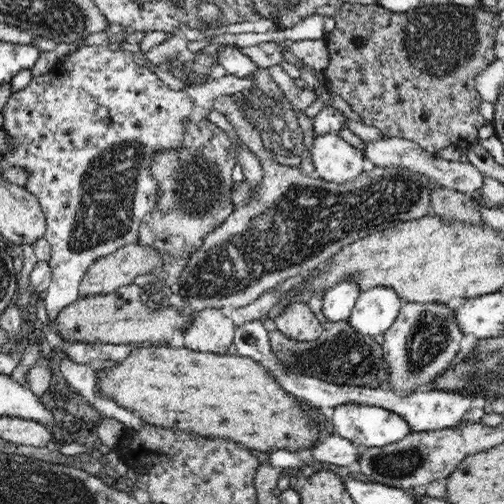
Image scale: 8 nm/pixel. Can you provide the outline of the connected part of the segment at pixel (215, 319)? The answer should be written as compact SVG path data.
M217 309L195 312L195 321L183 332L183 346L203 353L228 355L236 325Z

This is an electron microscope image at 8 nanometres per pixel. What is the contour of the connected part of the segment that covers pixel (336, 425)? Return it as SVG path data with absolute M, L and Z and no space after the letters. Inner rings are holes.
M346 402L346 404L338 404L338 406L329 410L329 417L335 433L352 441L359 447L386 446L390 442L402 440L406 434L411 433L411 426L406 420L391 412L391 410L379 406Z

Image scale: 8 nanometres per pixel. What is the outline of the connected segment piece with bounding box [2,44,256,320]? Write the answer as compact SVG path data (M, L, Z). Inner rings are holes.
M106 44L102 45L87 45L79 48L68 55L67 58L55 63L48 73L38 76L32 76L29 84L12 93L8 102L5 104L2 112L4 116L3 129L12 137L12 142L16 146L6 155L4 163L26 170L30 174L30 180L25 184L25 189L36 196L40 201L40 207L44 210L46 230L43 236L49 243L52 249L51 259L49 265L51 266L51 283L46 290L45 307L49 320L54 320L56 314L66 308L68 304L76 302L76 298L81 297L79 293L79 286L84 279L85 273L89 266L98 258L112 254L120 246L130 244L130 242L137 242L139 237L139 226L143 224L143 218L152 214L156 208L156 202L160 198L159 184L152 177L152 162L154 157L158 154L166 154L170 150L178 150L182 146L182 142L186 138L185 126L190 121L201 121L208 119L208 115L214 110L214 102L223 94L237 95L241 90L246 88L256 88L254 79L240 78L234 75L222 76L220 78L212 78L206 85L202 84L188 84L182 89L170 89L163 81L152 73L146 67L139 66L132 61L131 55L126 54L120 50L112 51Z

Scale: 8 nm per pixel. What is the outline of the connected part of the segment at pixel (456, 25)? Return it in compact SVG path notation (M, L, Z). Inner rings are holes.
M346 2L342 5L341 13L335 18L335 27L332 32L324 36L330 60L328 66L322 71L323 85L330 84L333 94L341 96L350 108L360 117L362 124L376 126L384 135L383 138L402 138L416 142L425 152L436 155L438 150L446 146L454 146L463 149L468 144L478 140L478 128L484 124L484 117L478 111L478 104L482 99L476 88L475 78L489 64L496 60L494 55L494 42L496 32L500 26L498 11L493 9L468 8L455 4L422 5L411 8L406 12L392 12L380 4L363 5L360 3Z

